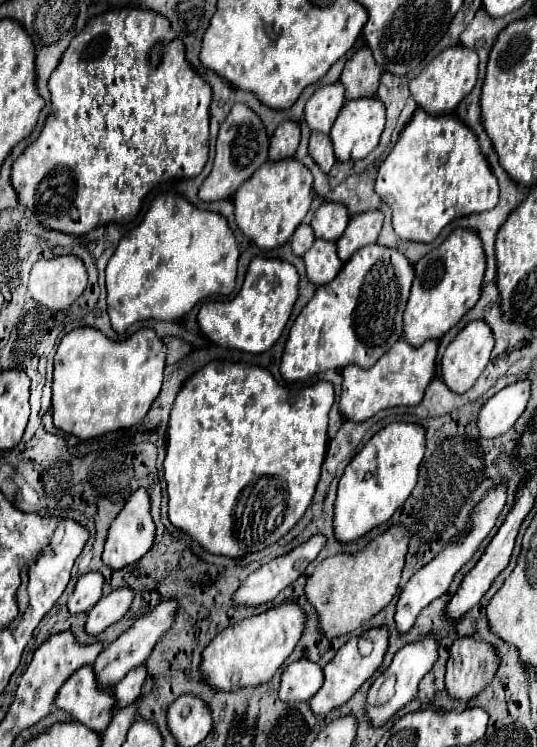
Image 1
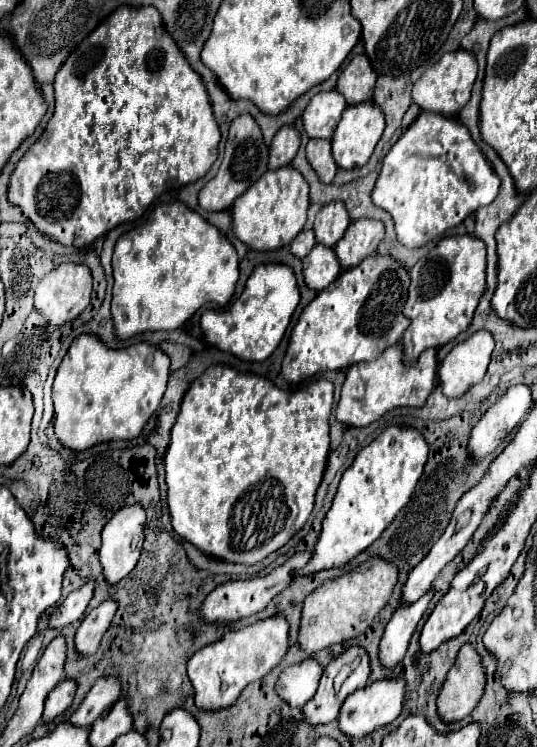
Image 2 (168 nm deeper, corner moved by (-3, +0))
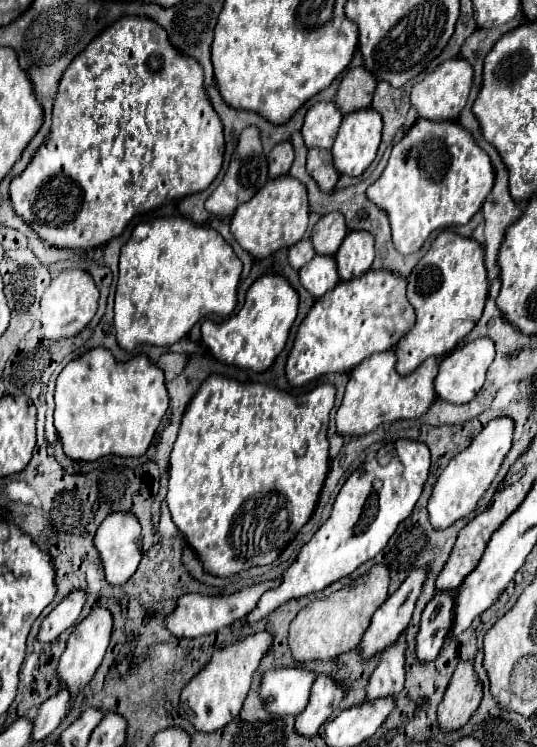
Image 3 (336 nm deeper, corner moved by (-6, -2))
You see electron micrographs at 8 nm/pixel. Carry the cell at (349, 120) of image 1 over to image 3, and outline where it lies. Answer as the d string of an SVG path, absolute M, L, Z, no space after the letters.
M374 109L348 113L332 147L334 167L342 175L362 175L376 159L382 137L382 117Z

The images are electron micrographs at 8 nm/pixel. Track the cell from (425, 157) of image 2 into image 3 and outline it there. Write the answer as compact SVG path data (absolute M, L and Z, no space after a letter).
M418 119L402 137L402 141L394 145L384 173L376 183L368 187L368 199L374 201L374 205L388 215L394 247L402 255L410 255L424 245L424 241L430 237L432 231L466 225L486 201L488 193L492 191L492 185L494 185L494 171L490 157L474 143L470 131L460 127L460 123L456 121Z

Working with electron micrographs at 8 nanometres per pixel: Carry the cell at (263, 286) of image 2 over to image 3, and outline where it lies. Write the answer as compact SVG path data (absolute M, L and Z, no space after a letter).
M268 273L252 283L252 287L246 293L246 303L236 315L222 323L202 323L202 341L220 363L262 373L274 363L274 359L284 349L290 327L296 319L296 311L298 293L282 275Z

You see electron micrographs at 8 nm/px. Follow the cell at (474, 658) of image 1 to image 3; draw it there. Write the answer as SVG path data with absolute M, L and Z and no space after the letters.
M470 661L458 663L452 681L438 705L438 725L442 731L456 731L468 723L482 701L482 683Z

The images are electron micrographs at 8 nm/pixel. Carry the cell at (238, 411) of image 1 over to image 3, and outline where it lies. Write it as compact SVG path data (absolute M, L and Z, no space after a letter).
M212 375L206 383L202 383L202 387L198 389L198 393L194 395L194 399L190 401L184 417L182 417L182 425L170 455L170 469L168 469L168 507L172 513L172 519L176 523L176 527L180 529L180 533L186 537L188 545L194 549L196 557L200 559L200 563L204 565L204 569L216 577L232 577L238 575L240 571L258 567L258 565L268 565L272 561L276 561L280 557L280 553L286 549L286 545L296 537L296 533L306 525L306 521L310 519L318 495L322 491L324 479L328 475L328 467L330 467L330 457L328 457L328 439L326 439L326 431L328 431L328 415L330 409L334 405L334 397L336 397L336 389L330 383L322 383L318 385L318 393L313 391L307 392L301 396L293 396L290 393L284 393L280 389L274 389L270 385L262 385L262 383L248 383L248 385L240 385L234 379L222 377L222 375Z

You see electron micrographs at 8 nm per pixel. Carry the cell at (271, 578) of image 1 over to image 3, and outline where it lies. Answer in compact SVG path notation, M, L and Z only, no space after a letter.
M280 579L276 581L264 581L260 585L252 585L252 587L246 587L238 593L232 593L232 595L220 595L220 597L208 597L208 595L198 595L198 593L188 593L188 595L182 595L176 603L176 609L172 613L166 615L166 627L172 635L176 637L200 637L200 635L208 635L208 633L216 633L236 621L240 621L246 613L250 613L254 609L254 605L258 603L260 595L264 591L268 591L270 587L276 587L280 583Z

